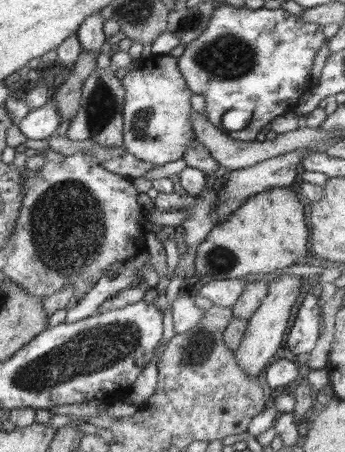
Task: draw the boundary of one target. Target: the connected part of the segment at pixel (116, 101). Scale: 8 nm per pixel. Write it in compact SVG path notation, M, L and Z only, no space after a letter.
M97 68L87 77L81 89L81 104L78 113L72 118L66 137L74 140L92 140L106 147L123 148L123 117L125 89L122 87L120 74L110 69Z

